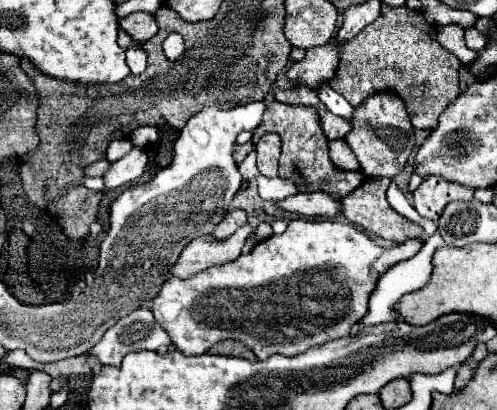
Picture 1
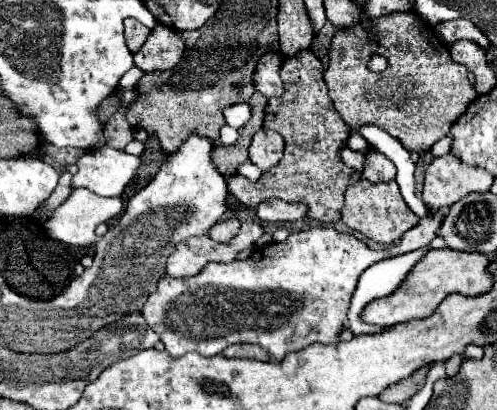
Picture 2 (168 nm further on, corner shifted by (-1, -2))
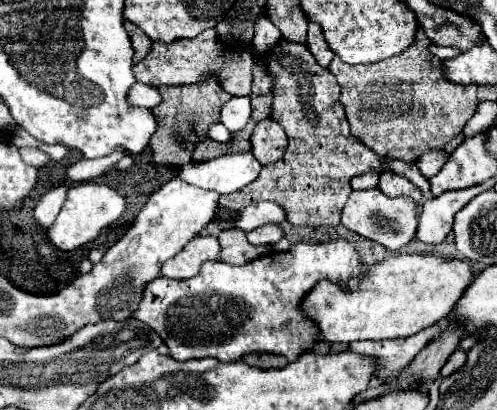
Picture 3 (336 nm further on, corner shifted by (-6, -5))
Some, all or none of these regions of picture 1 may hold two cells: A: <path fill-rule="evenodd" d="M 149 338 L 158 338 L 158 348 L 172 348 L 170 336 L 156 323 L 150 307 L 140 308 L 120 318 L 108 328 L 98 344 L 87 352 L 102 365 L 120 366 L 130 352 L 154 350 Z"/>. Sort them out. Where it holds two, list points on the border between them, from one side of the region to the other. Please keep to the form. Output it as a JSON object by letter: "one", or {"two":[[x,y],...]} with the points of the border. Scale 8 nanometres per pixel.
{"A":"one"}

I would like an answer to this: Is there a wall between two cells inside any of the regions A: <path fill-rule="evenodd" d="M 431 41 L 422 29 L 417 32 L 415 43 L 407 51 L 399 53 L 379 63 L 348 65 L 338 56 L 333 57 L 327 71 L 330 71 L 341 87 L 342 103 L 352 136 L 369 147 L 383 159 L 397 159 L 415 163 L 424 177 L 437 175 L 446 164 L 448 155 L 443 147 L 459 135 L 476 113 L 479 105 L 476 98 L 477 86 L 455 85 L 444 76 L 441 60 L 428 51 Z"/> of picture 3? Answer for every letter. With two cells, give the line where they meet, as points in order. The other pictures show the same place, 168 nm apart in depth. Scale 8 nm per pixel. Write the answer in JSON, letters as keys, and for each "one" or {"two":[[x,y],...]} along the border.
{"A":{"two":[[442,150],[430,149],[423,153],[415,162]]}}

